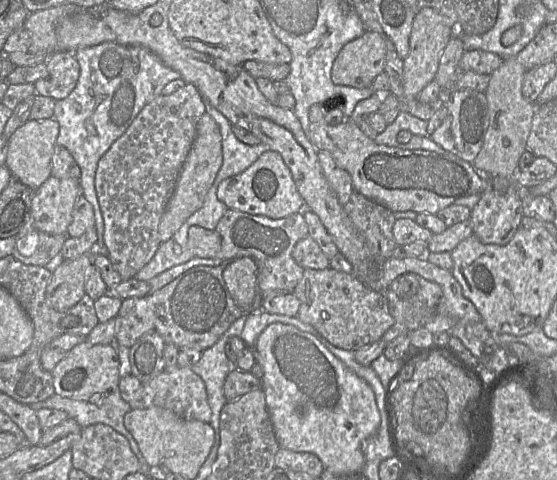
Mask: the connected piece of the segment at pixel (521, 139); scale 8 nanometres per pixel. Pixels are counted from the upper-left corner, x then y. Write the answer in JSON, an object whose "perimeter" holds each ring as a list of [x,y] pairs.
{"perimeter":[[[507,58],[491,76],[484,92],[487,99],[488,127],[483,146],[473,162],[474,167],[491,177],[514,178],[518,171],[518,161],[527,150],[527,140],[531,131],[536,103],[529,102],[522,94],[525,67],[516,58]]]}

